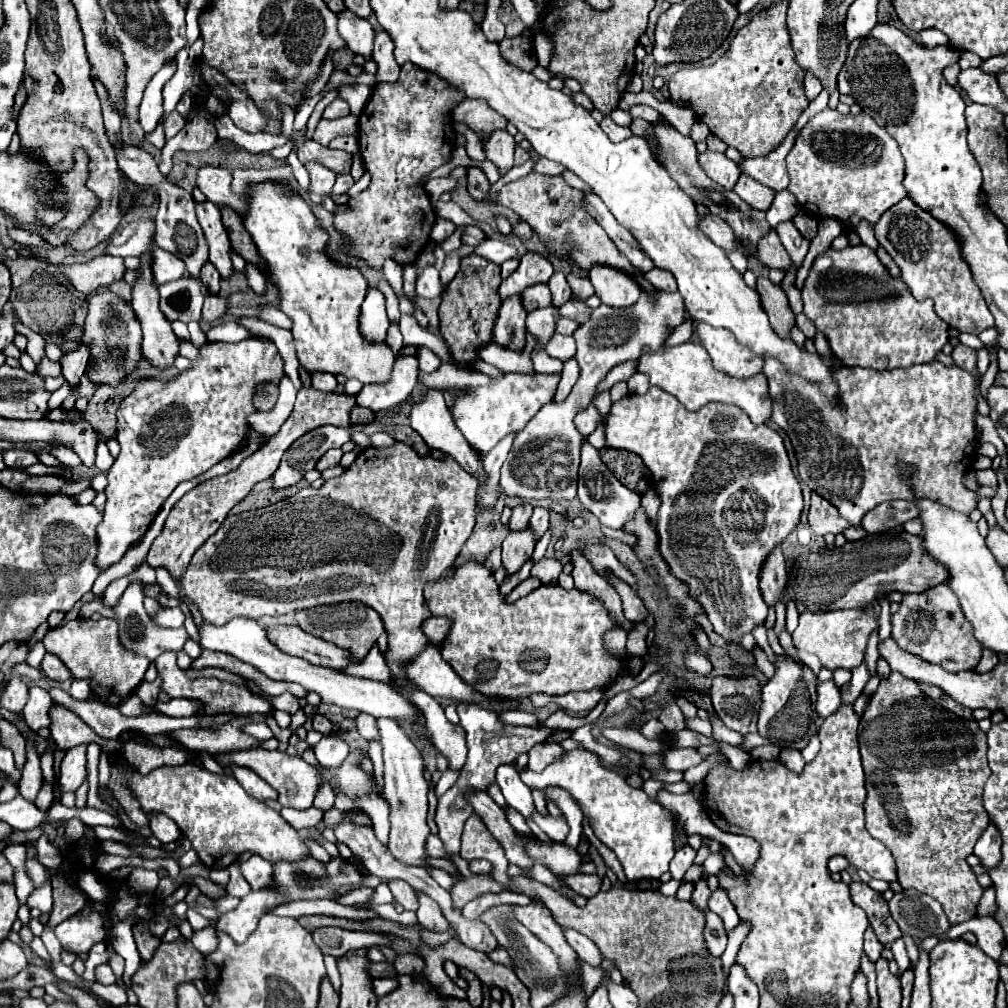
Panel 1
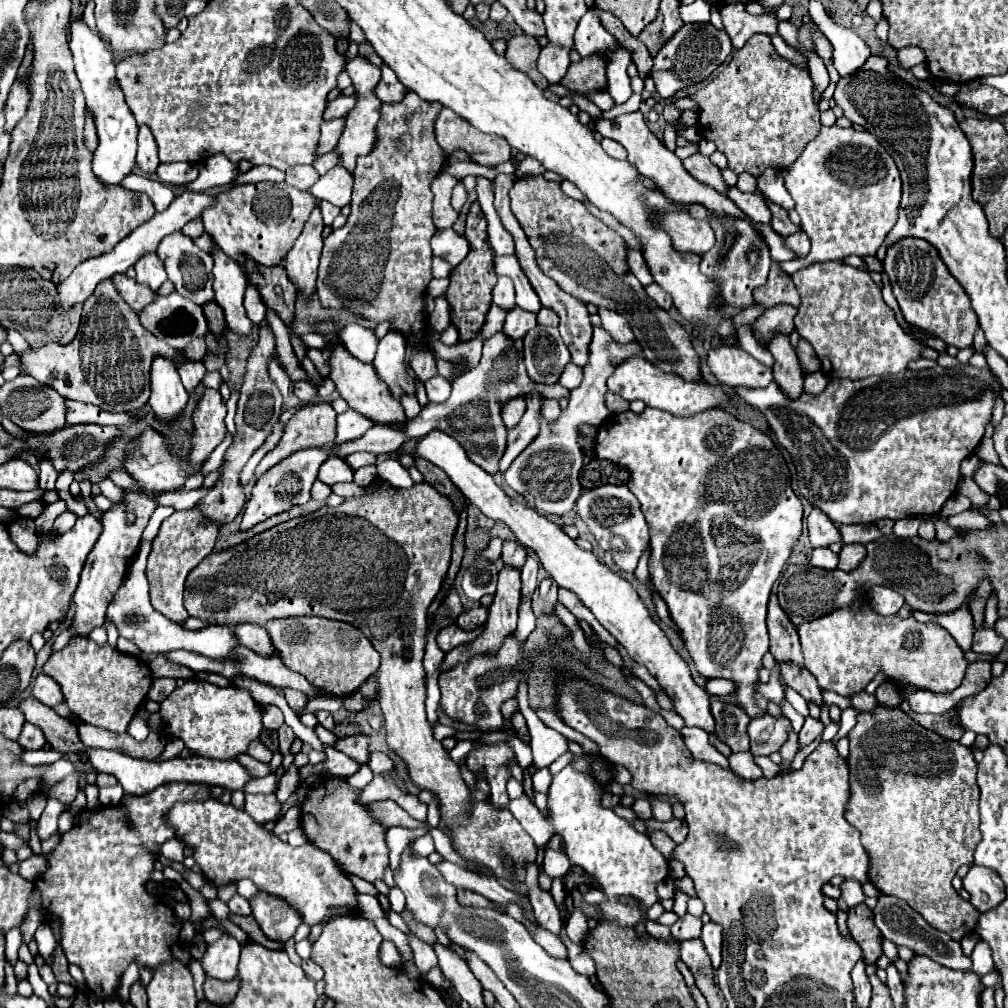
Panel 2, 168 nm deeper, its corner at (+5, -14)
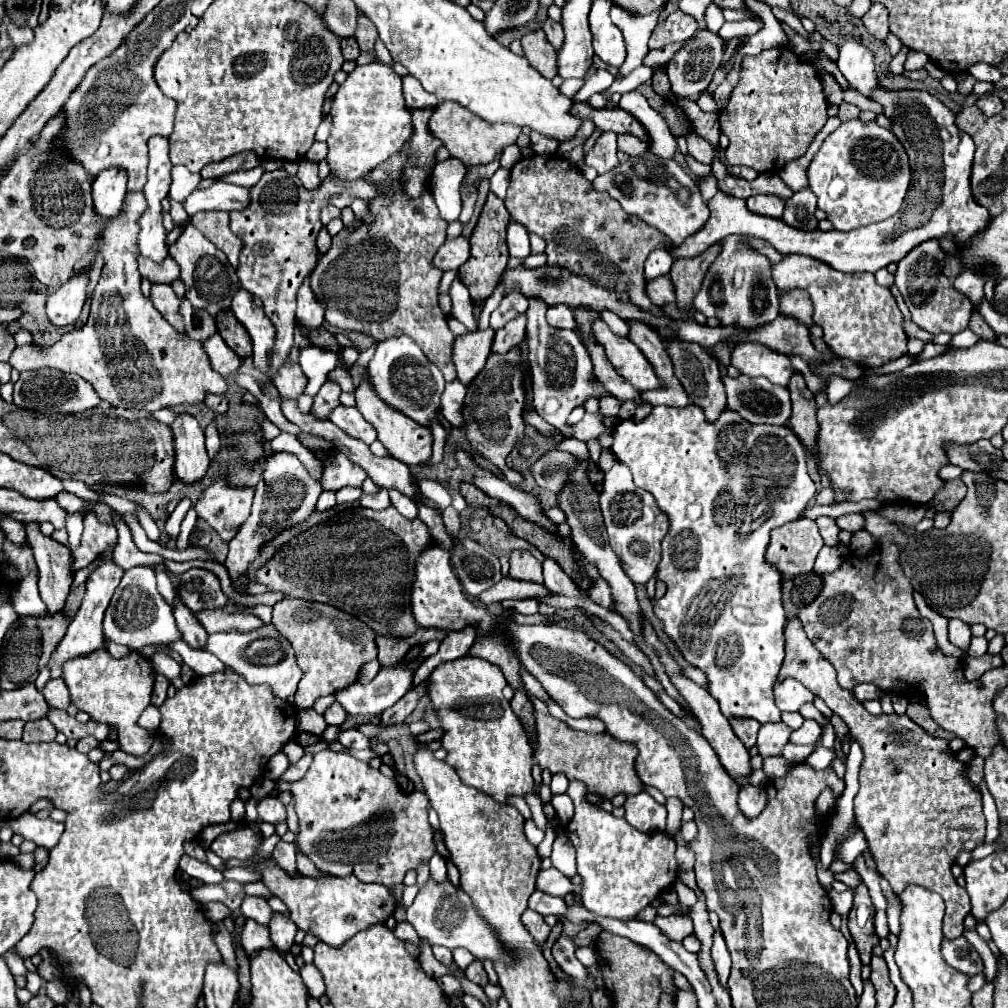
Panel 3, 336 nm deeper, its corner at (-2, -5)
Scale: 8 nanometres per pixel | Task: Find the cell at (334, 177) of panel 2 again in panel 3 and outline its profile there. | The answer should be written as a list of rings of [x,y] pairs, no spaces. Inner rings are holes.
[[[354,199],[352,203],[352,211],[354,211],[354,217],[358,221],[364,221],[364,223],[372,223],[372,211],[368,207],[368,203],[360,201],[360,199]]]

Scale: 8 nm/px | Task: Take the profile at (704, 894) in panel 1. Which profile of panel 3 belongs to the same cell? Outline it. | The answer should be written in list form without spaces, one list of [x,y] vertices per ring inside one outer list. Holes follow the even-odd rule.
[[[670,915],[670,917],[656,917],[654,925],[660,929],[662,935],[666,935],[670,941],[682,941],[692,933],[692,919]]]

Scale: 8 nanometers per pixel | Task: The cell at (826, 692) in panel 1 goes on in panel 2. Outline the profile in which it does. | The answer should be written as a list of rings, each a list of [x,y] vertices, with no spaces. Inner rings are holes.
[[[807,716],[807,718],[805,718],[805,724],[803,724],[801,732],[799,732],[799,746],[807,746],[807,744],[811,744],[815,738],[821,736],[823,728],[825,728],[825,726],[823,726],[823,722],[821,722],[819,718],[811,718],[811,716]]]

